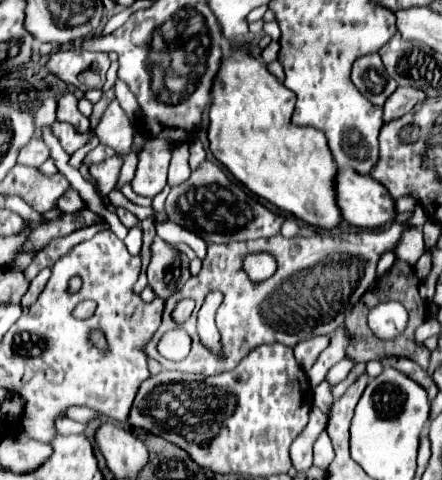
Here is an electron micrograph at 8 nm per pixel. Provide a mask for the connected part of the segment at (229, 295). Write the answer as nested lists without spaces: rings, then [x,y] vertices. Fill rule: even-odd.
[[[394,221],[390,227],[382,227],[378,231],[356,231],[356,233],[342,231],[342,233],[324,233],[324,235],[288,237],[288,239],[278,235],[270,239],[256,239],[244,243],[234,241],[226,245],[208,243],[208,253],[204,257],[200,273],[194,275],[170,299],[166,299],[166,309],[160,325],[160,329],[164,329],[164,325],[178,325],[172,319],[172,309],[182,299],[194,299],[196,307],[190,319],[180,323],[192,337],[190,355],[180,363],[170,363],[168,359],[160,357],[160,353],[156,351],[158,331],[152,335],[150,343],[146,343],[144,351],[148,359],[156,359],[164,369],[196,373],[196,375],[218,375],[234,369],[240,363],[240,359],[244,359],[248,351],[252,351],[252,347],[266,345],[266,343],[268,345],[282,343],[294,347],[300,341],[316,335],[332,335],[332,331],[344,323],[346,311],[374,285],[378,257],[396,247],[400,233],[404,229],[406,229],[404,225]],[[256,251],[266,251],[274,257],[268,255],[266,261],[258,265],[262,259],[260,255],[264,253],[254,255],[252,263],[246,267],[248,273],[246,277],[246,273],[240,269],[240,259]],[[252,281],[262,281],[262,283],[252,283]],[[210,291],[222,291],[224,295],[224,301],[216,313],[216,327],[220,331],[220,343],[222,343],[220,357],[212,353],[206,345],[202,345],[196,331],[196,313]]]

